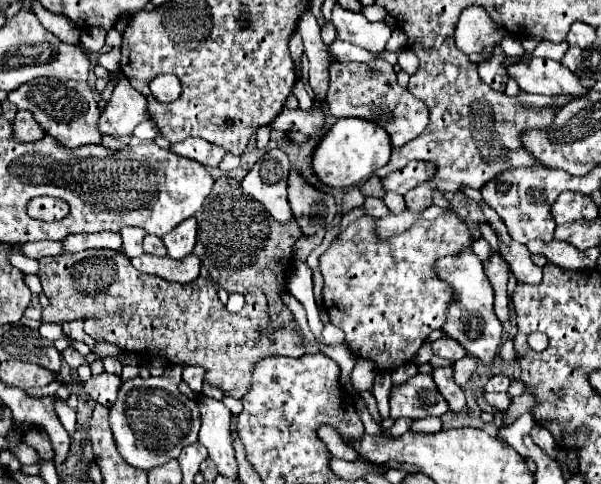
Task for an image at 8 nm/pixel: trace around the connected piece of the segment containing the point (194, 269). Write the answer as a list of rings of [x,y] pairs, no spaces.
[[[190,253],[184,259],[170,259],[170,257],[156,257],[156,255],[140,255],[130,259],[130,263],[148,275],[158,275],[166,281],[188,283],[200,275],[200,259]]]

